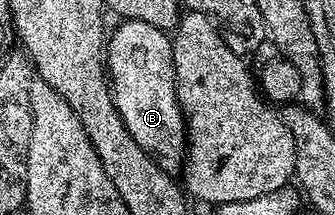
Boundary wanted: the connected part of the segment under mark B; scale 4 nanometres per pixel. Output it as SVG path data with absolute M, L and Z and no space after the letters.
M123 20L115 29L110 29L105 40L105 67L109 77L111 98L120 114L124 128L133 136L141 150L159 164L161 170L179 174L189 147L189 125L179 107L175 93L175 67L173 66L173 40L164 29L149 26L149 22Z

